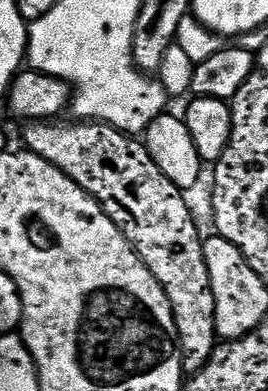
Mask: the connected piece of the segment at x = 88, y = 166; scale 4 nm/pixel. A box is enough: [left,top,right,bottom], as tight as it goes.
[25,119,220,370]

